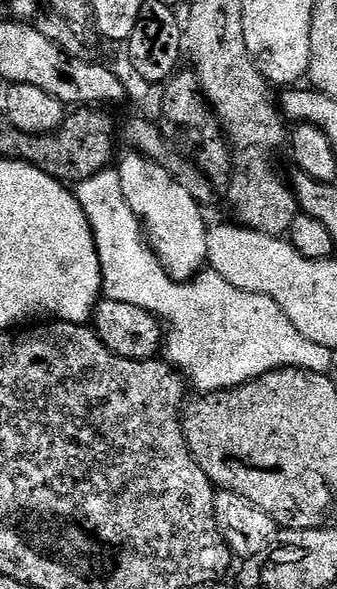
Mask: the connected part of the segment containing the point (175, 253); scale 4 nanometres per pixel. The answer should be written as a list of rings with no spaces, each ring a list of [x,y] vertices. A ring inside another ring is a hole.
[[[136,153],[128,154],[122,157],[121,164],[119,164],[119,159],[115,167],[119,185],[123,185],[123,197],[127,205],[131,205],[135,217],[141,220],[141,226],[148,245],[153,251],[153,256],[161,262],[165,272],[175,280],[188,281],[198,274],[207,263],[209,227],[207,222],[205,223],[204,213],[201,212],[204,211],[202,204],[197,203],[195,197],[191,197],[191,193],[187,193],[187,189],[183,189],[183,185],[179,185],[179,181],[175,181],[171,173],[167,173],[155,161]]]

